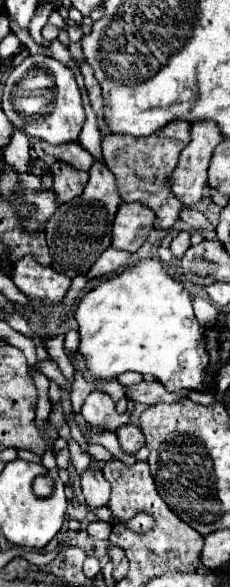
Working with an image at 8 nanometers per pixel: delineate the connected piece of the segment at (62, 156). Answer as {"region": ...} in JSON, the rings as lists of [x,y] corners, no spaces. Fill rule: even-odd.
{"region":[[[41,142],[41,148],[47,154],[51,154],[55,160],[59,160],[59,162],[63,160],[63,164],[73,166],[73,168],[79,168],[83,172],[89,172],[89,168],[95,162],[93,156],[87,150],[83,150],[77,142],[73,142],[73,144],[61,144],[61,146],[51,146],[47,142]]]}

